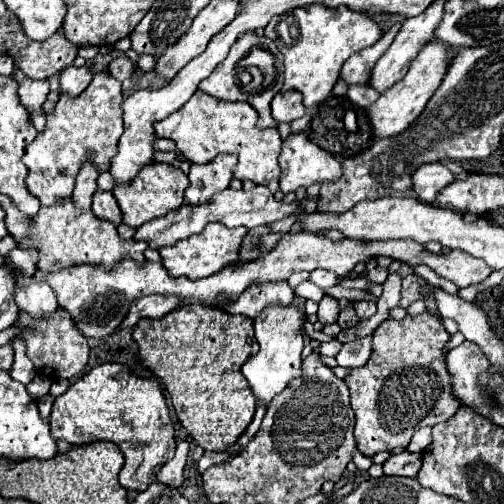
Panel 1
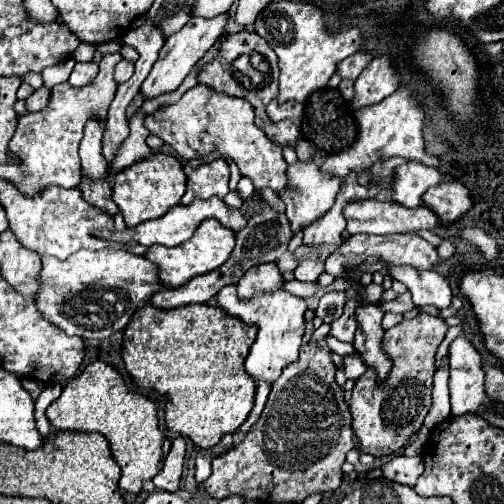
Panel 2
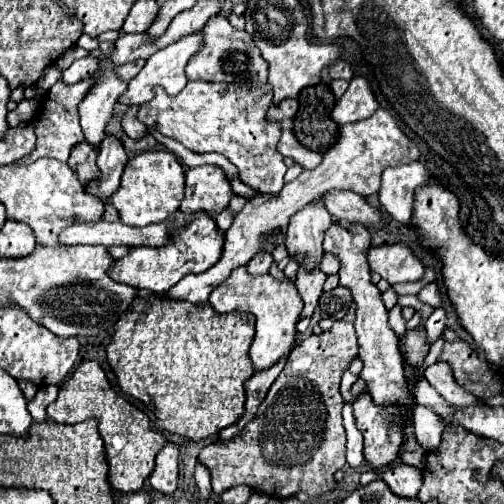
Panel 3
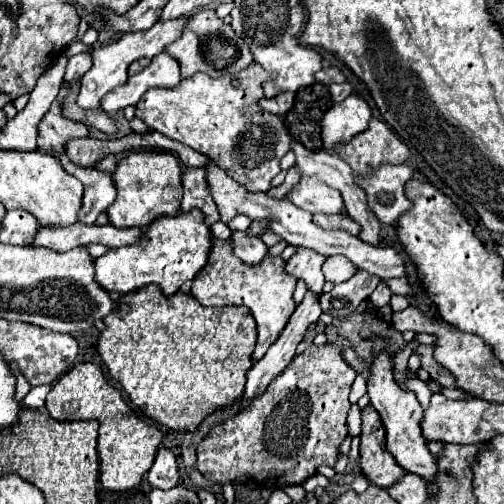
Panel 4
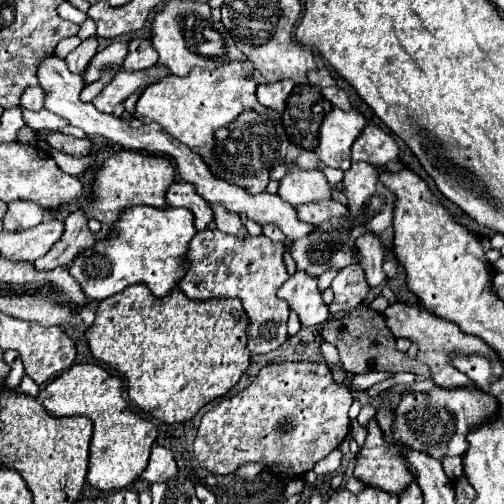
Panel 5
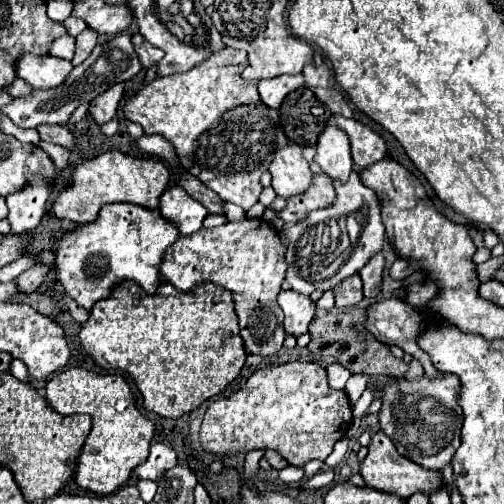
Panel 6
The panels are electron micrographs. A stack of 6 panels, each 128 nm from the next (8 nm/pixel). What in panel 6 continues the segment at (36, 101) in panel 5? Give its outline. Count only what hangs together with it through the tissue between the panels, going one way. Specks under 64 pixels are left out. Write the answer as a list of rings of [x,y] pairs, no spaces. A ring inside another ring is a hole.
[[[16,80],[16,84],[12,84],[12,88],[8,88],[8,92],[14,96],[14,98],[24,98],[24,96],[30,96],[32,92],[34,92],[34,88],[28,84],[28,82],[24,82],[24,80]]]

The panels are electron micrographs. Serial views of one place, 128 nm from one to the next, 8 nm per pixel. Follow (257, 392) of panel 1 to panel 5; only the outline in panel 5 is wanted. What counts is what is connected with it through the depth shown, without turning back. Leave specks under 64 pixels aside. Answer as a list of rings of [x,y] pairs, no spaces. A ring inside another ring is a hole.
[[[220,230],[198,232],[198,236],[192,238],[192,248],[188,250],[192,268],[188,270],[188,276],[180,280],[180,290],[192,300],[240,298],[250,318],[248,350],[254,354],[272,352],[288,338],[286,322],[290,308],[286,300],[276,296],[290,276],[284,264],[284,252],[284,244],[272,242],[266,236],[248,236],[248,240],[236,240]]]

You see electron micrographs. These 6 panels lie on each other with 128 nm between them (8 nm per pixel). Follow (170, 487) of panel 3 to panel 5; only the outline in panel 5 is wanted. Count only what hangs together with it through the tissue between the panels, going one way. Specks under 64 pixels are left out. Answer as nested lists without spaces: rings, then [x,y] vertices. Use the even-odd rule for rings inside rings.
[[[154,446],[150,462],[148,462],[142,478],[150,484],[166,482],[166,480],[174,478],[176,472],[178,472],[178,468],[176,468],[176,462],[174,462],[174,454],[164,446]]]

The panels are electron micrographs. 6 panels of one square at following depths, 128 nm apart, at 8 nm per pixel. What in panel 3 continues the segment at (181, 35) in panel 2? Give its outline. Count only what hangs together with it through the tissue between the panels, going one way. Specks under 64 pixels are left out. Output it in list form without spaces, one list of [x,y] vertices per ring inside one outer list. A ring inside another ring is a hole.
[[[198,30],[198,32],[192,32],[192,34],[184,36],[184,38],[180,38],[180,40],[174,42],[174,44],[170,44],[170,46],[158,50],[156,54],[152,54],[152,56],[146,60],[146,66],[144,66],[144,68],[138,72],[138,76],[128,84],[128,90],[120,96],[120,102],[122,102],[122,104],[128,104],[128,106],[132,106],[132,104],[140,106],[140,104],[144,104],[144,102],[150,102],[150,100],[154,98],[154,90],[156,90],[158,86],[162,86],[170,96],[176,96],[176,94],[186,86],[186,82],[188,82],[184,68],[186,68],[186,64],[190,62],[190,58],[196,56],[196,52],[200,52],[200,48],[204,48],[204,38],[202,38],[202,32]]]

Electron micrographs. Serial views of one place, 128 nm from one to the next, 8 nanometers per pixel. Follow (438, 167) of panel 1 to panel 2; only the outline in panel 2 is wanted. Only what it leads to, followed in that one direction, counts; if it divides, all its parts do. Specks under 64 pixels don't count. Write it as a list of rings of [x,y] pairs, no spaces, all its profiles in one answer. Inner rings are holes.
[[[406,162],[400,168],[396,168],[396,182],[392,186],[392,200],[416,208],[422,206],[422,194],[438,186],[444,180],[444,174],[436,168],[424,166],[420,162]]]

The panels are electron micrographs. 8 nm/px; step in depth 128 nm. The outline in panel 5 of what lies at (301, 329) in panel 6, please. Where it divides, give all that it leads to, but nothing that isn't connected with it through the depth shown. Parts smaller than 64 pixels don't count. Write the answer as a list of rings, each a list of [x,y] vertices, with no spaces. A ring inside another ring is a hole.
[[[296,270],[284,288],[280,288],[280,296],[288,300],[290,308],[300,316],[302,326],[318,326],[324,324],[330,316],[328,306],[322,300],[322,292],[318,288],[318,278],[310,276],[304,270]]]

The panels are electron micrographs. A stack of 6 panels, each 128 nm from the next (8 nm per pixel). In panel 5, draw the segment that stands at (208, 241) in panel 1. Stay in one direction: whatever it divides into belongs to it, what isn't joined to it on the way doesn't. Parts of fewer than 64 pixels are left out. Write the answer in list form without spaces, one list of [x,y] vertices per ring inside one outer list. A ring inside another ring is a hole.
[[[132,206],[124,210],[124,216],[110,228],[110,240],[96,242],[94,248],[84,250],[72,264],[70,272],[76,282],[84,288],[90,300],[104,300],[122,292],[132,284],[146,284],[156,298],[168,296],[182,276],[186,274],[190,262],[186,258],[190,240],[196,236],[194,214],[186,208],[152,208],[152,206]]]

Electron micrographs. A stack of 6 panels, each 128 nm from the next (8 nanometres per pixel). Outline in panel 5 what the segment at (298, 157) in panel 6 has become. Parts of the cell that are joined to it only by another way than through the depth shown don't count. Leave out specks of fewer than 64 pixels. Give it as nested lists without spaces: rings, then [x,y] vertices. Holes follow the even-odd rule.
[[[296,164],[280,182],[280,196],[288,200],[292,206],[328,200],[332,198],[332,188],[326,176],[320,170],[300,170]]]

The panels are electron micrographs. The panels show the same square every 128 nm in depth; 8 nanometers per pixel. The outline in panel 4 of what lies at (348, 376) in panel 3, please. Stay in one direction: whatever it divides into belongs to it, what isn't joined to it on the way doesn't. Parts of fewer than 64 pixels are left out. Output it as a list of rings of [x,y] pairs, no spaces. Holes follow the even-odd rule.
[[[358,404],[350,406],[350,412],[348,412],[348,434],[350,436],[358,436],[360,434],[360,408],[358,408]]]

